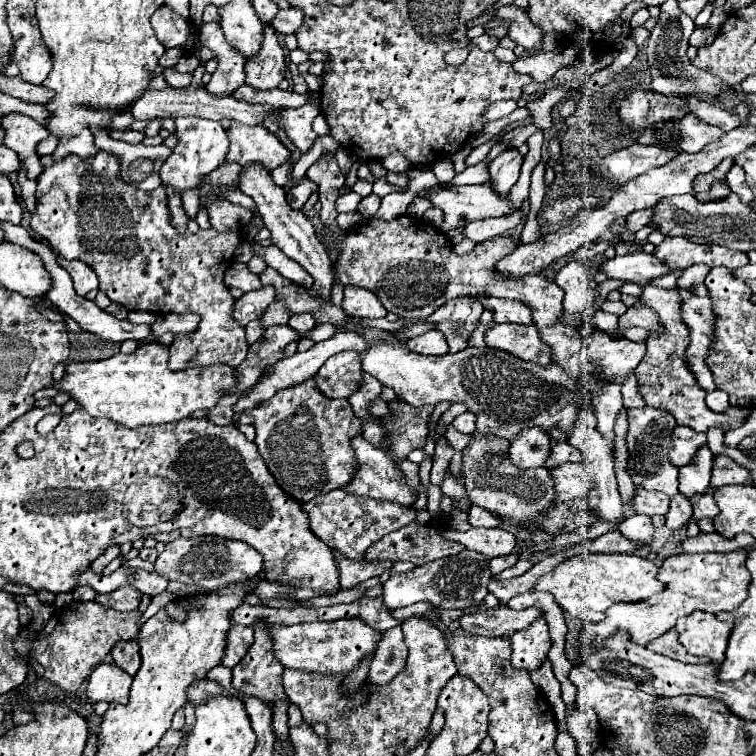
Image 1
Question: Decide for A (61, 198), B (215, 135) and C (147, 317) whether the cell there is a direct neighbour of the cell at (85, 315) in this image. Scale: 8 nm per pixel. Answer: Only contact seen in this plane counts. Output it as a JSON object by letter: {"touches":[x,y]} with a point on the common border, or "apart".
{"A":{"touches":[51,249]},"B":"apart","C":{"touches":[139,323]}}

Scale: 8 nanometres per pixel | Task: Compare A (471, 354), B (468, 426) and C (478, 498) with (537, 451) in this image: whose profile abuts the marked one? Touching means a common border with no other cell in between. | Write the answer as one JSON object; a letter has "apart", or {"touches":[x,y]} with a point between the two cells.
{"A":{"touches":[529,426]},"B":"apart","C":{"touches":[516,464]}}

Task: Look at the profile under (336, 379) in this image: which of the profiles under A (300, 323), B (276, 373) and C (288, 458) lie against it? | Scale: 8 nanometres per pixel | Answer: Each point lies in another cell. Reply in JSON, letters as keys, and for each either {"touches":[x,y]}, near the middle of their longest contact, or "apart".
{"A":"apart","B":{"touches":[331,356]},"C":{"touches":[324,394]}}

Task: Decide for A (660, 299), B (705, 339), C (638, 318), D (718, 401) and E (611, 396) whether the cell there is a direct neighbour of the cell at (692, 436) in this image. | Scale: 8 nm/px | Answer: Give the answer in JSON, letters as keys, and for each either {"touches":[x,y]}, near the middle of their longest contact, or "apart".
{"A":{"touches":[691,428]},"B":"apart","C":"apart","D":"apart","E":"apart"}

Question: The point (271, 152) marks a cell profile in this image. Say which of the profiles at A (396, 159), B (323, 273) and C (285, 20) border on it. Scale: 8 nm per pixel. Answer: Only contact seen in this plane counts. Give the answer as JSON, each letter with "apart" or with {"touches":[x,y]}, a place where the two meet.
{"A":"apart","B":{"touches":[258,164]},"C":"apart"}

